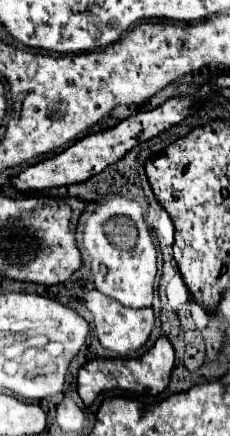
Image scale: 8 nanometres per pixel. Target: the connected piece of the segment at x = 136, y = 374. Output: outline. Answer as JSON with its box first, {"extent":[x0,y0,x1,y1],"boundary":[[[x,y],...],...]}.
{"extent":[77,336,175,406],"boundary":[[[161,336],[141,358],[95,358],[95,360],[85,362],[79,368],[77,392],[85,406],[91,406],[91,402],[101,392],[107,392],[107,390],[125,390],[125,392],[135,392],[135,394],[149,390],[151,394],[159,394],[169,384],[173,362],[175,362],[173,346],[165,336]]]}

